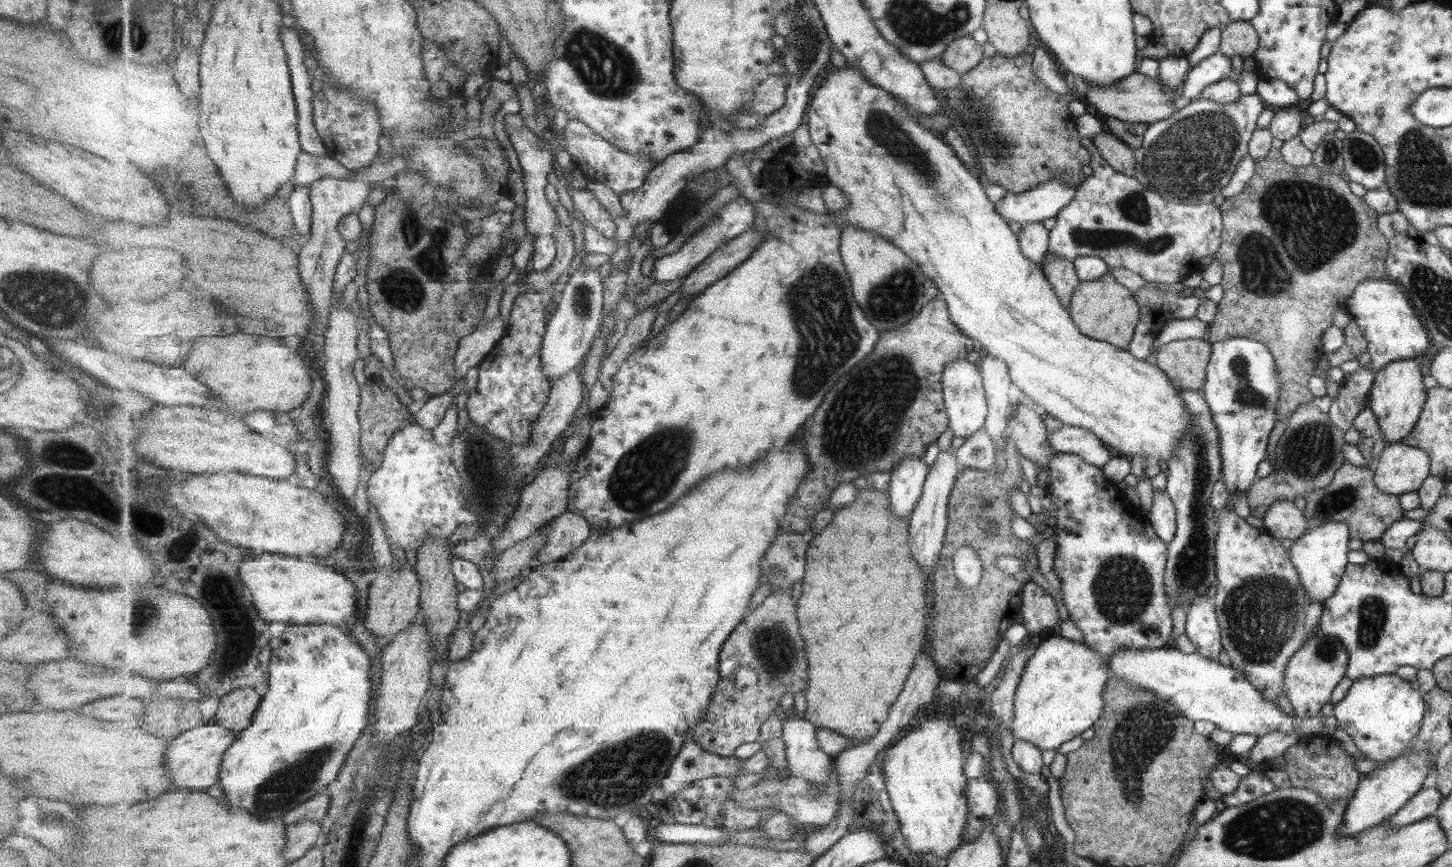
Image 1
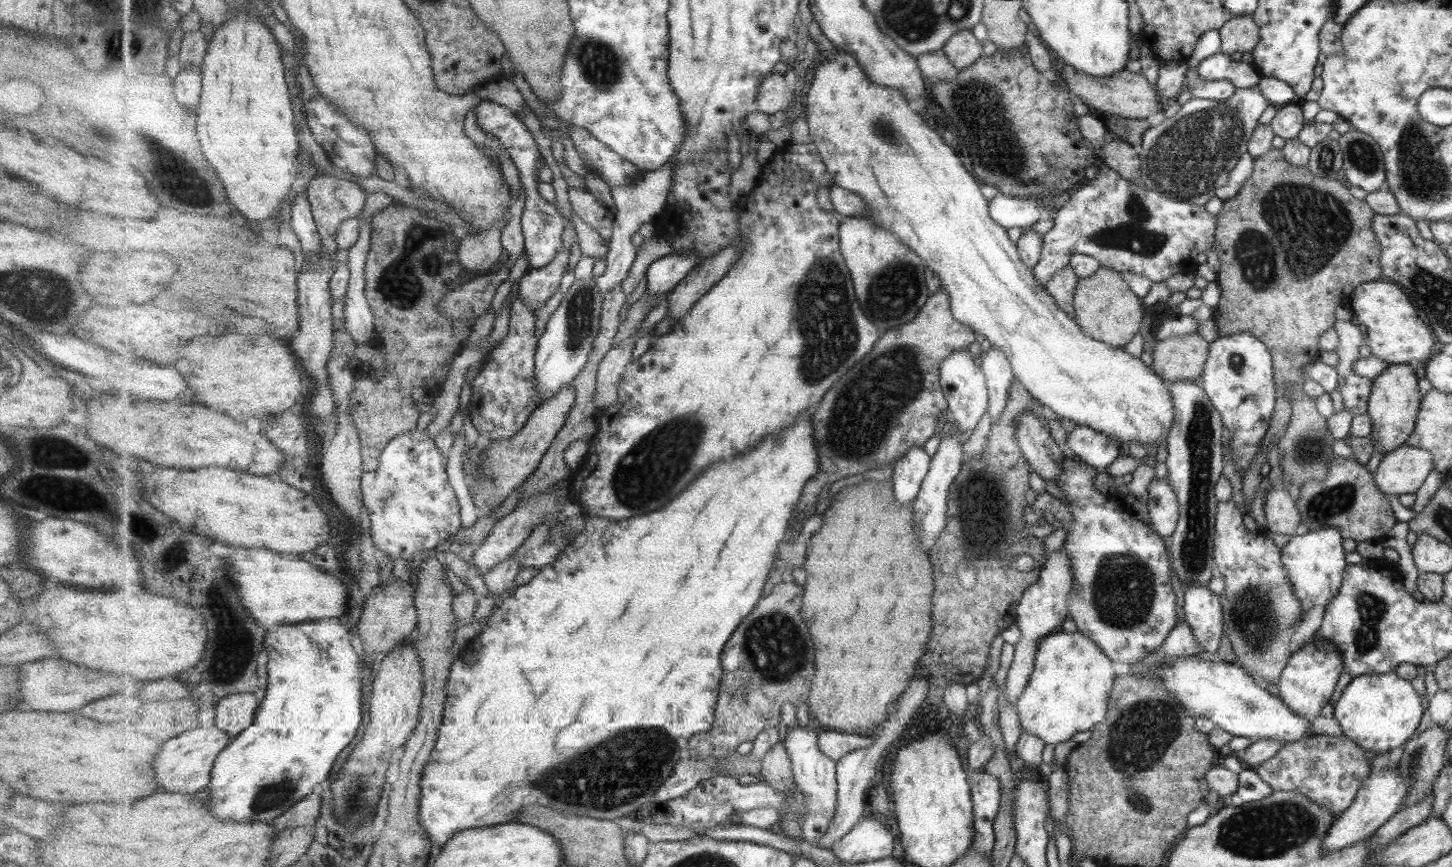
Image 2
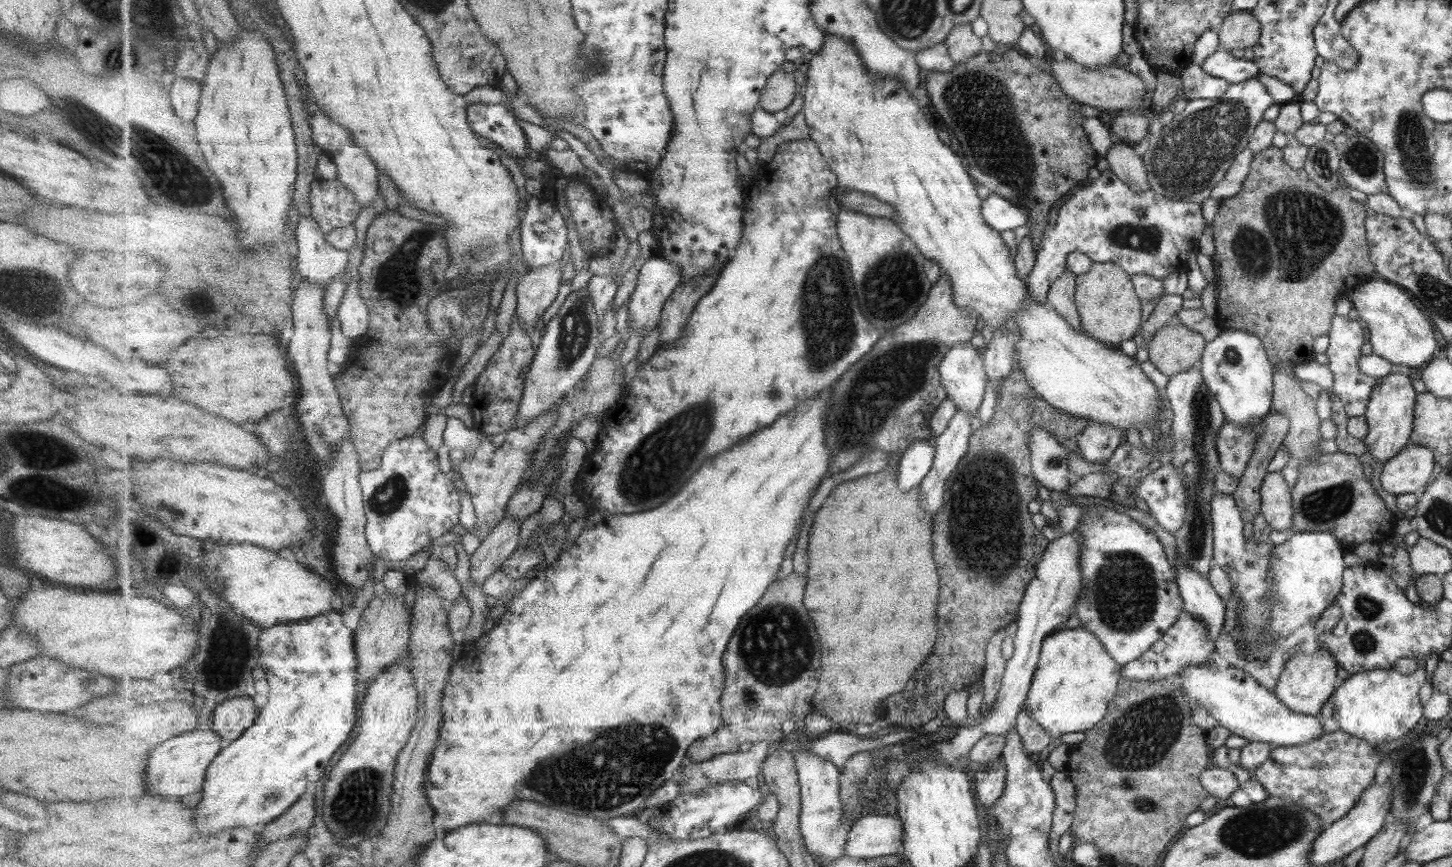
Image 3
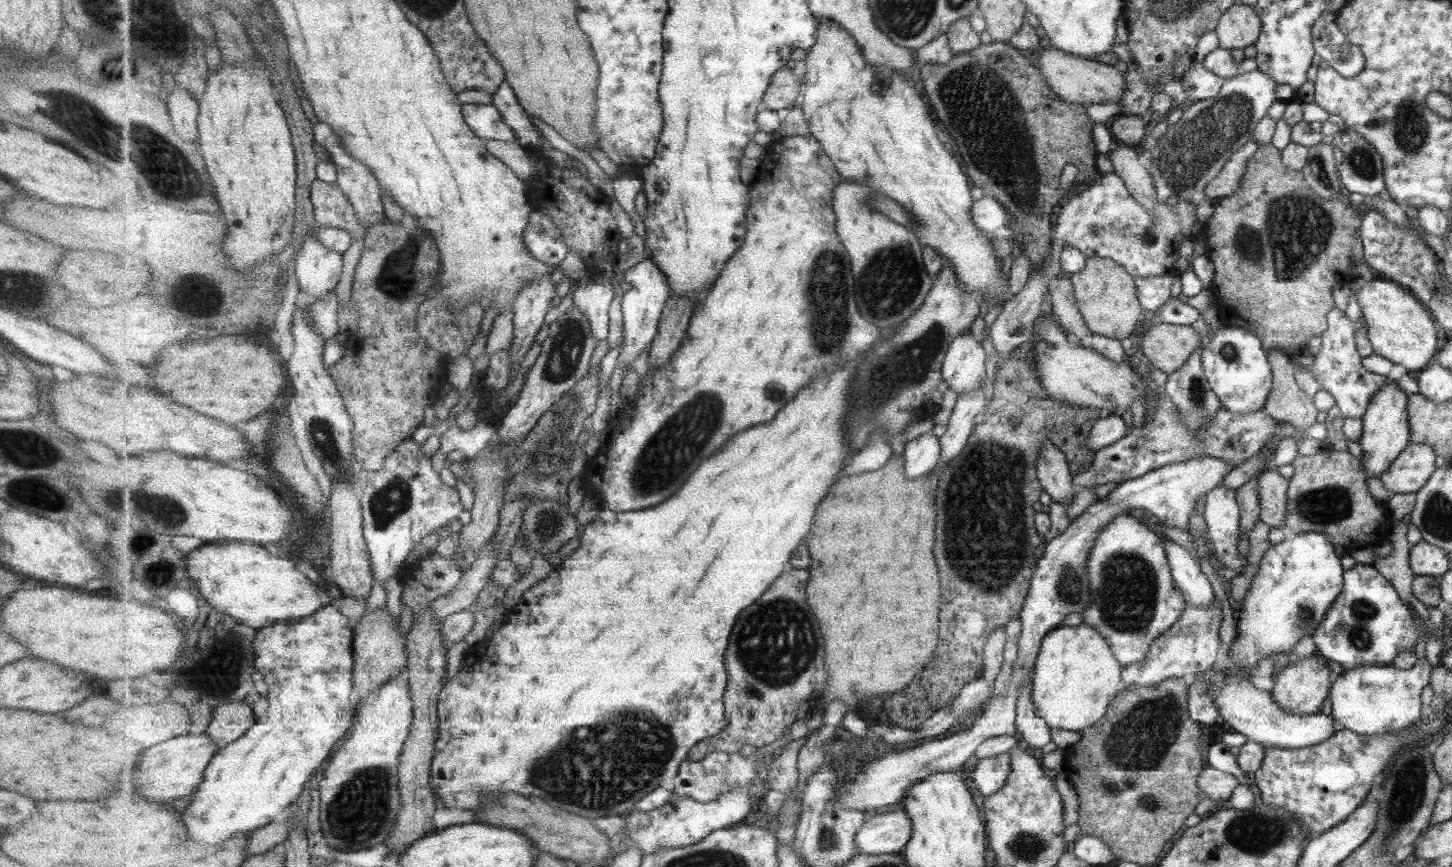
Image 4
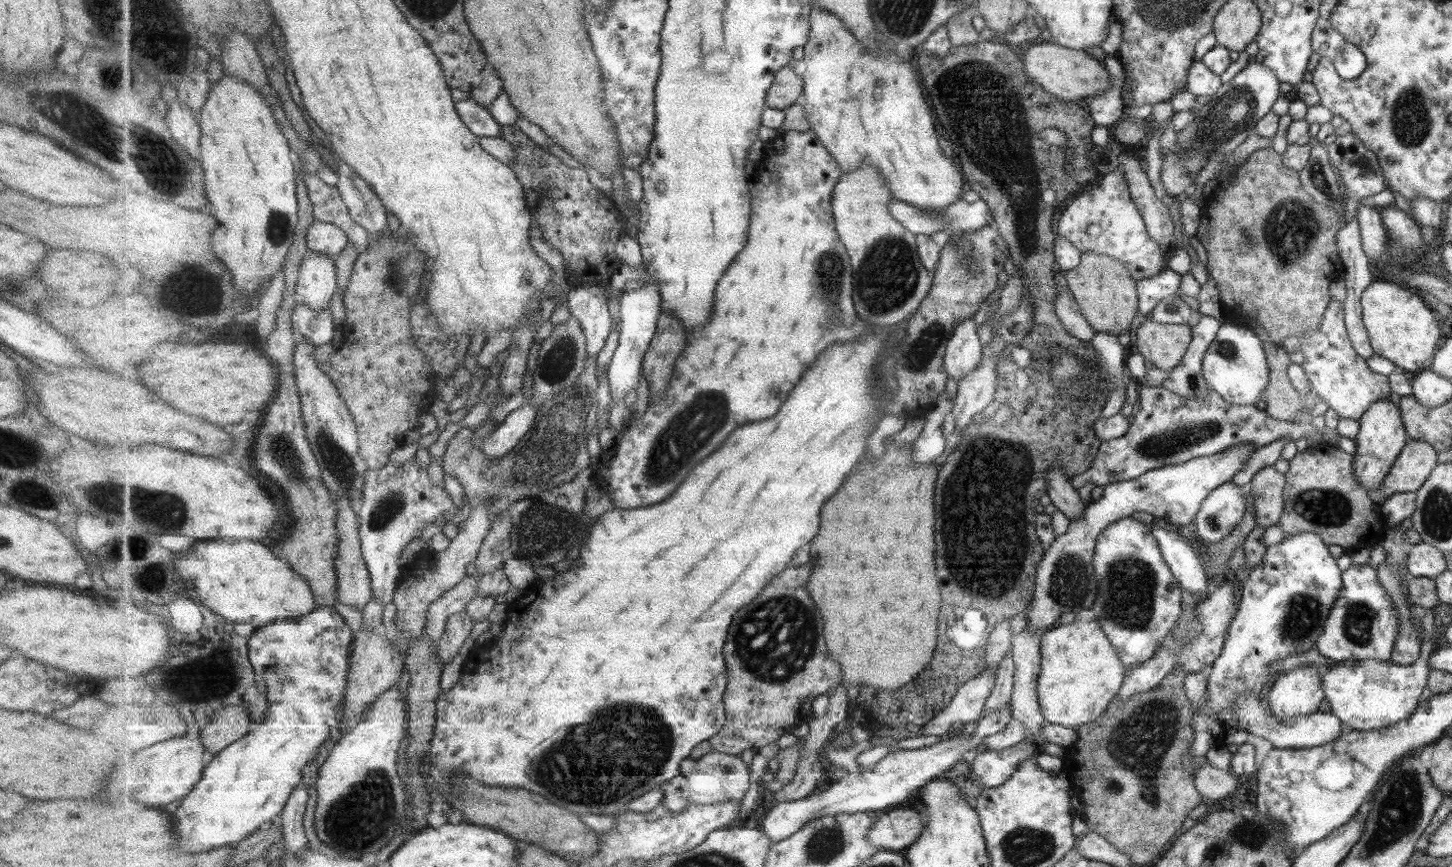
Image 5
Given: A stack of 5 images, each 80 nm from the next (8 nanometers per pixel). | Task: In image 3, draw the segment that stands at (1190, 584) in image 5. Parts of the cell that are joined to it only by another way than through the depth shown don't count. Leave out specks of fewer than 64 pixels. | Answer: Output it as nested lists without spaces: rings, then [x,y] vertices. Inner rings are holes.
[[[1175,560],[1175,572],[1180,595],[1184,598],[1185,610],[1197,617],[1205,626],[1207,636],[1215,640],[1224,623],[1225,601],[1221,601],[1215,593],[1208,576],[1193,572],[1185,564],[1181,564],[1181,560]]]

